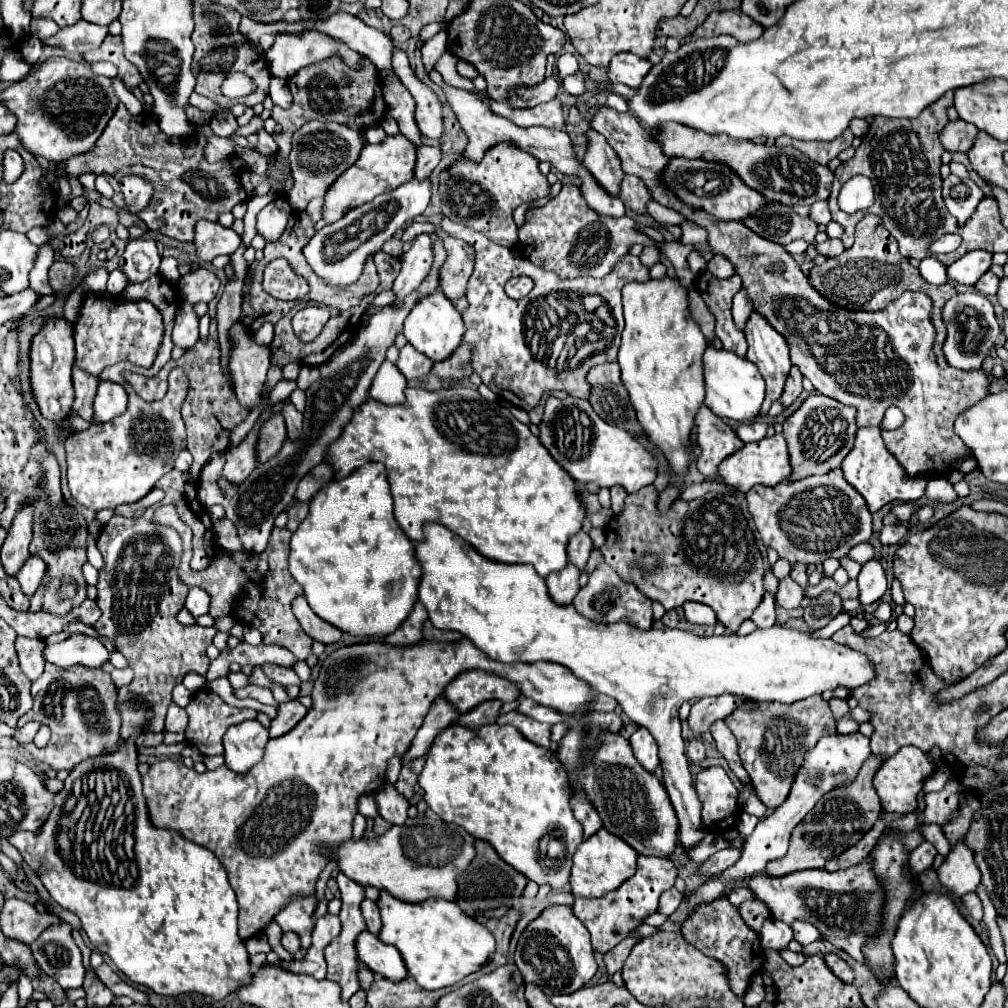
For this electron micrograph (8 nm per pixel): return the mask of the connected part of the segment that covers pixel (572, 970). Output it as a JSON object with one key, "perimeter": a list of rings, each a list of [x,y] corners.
{"perimeter":[[[554,904],[540,912],[522,932],[516,950],[514,962],[524,978],[544,990],[544,994],[572,994],[580,990],[586,982],[592,980],[598,966],[592,956],[590,934],[586,926],[576,918],[572,906]]]}

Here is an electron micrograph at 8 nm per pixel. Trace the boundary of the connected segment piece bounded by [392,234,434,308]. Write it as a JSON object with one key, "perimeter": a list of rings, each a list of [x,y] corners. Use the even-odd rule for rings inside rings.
{"perimeter":[[[420,234],[414,240],[412,248],[404,252],[400,260],[402,260],[402,270],[392,286],[392,292],[396,294],[396,302],[392,306],[398,306],[398,308],[404,304],[404,298],[410,296],[430,274],[430,268],[434,262],[430,234]]]}

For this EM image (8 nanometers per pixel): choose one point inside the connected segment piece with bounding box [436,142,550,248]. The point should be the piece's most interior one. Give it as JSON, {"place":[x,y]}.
{"place":[483,195]}

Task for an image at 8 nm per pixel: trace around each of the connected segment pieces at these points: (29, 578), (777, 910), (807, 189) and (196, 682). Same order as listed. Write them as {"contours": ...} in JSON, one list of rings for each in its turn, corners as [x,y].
{"contours":[[[[30,556],[24,562],[24,566],[20,568],[20,572],[16,574],[16,578],[18,578],[24,594],[32,596],[36,592],[36,588],[40,586],[40,580],[44,576],[44,570],[46,570],[46,564],[44,564],[44,560],[40,556]]],[[[870,854],[858,866],[850,866],[840,872],[828,870],[800,870],[798,874],[786,874],[772,878],[768,874],[758,874],[748,880],[748,888],[770,908],[776,920],[792,924],[796,920],[810,922],[818,928],[822,938],[832,942],[836,948],[850,954],[856,962],[864,964],[876,982],[882,984],[884,974],[874,972],[864,956],[866,942],[874,940],[884,926],[884,904],[886,886],[884,880],[874,872],[874,856]]],[[[676,124],[664,126],[664,132],[666,134],[660,134],[660,138],[656,140],[662,142],[666,156],[676,154],[684,158],[704,158],[712,162],[724,160],[728,166],[736,170],[736,174],[740,174],[740,178],[750,188],[758,190],[768,200],[774,200],[786,206],[794,206],[794,204],[810,206],[830,196],[830,186],[832,186],[830,168],[812,162],[792,146],[776,148],[776,146],[754,144],[754,142],[728,142],[728,138],[700,134],[698,130],[688,130],[686,126],[676,126]]],[[[186,674],[184,680],[182,680],[182,684],[184,684],[190,692],[198,692],[198,690],[204,688],[206,680],[204,680],[204,676],[200,676],[200,674]]]]}

